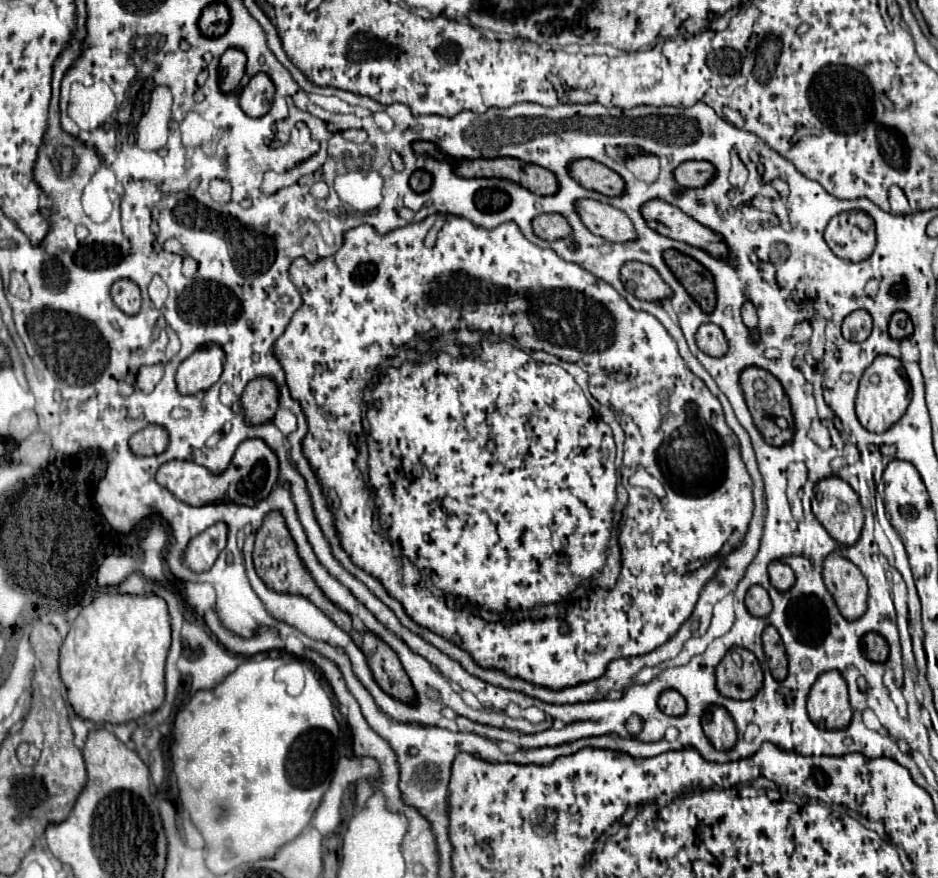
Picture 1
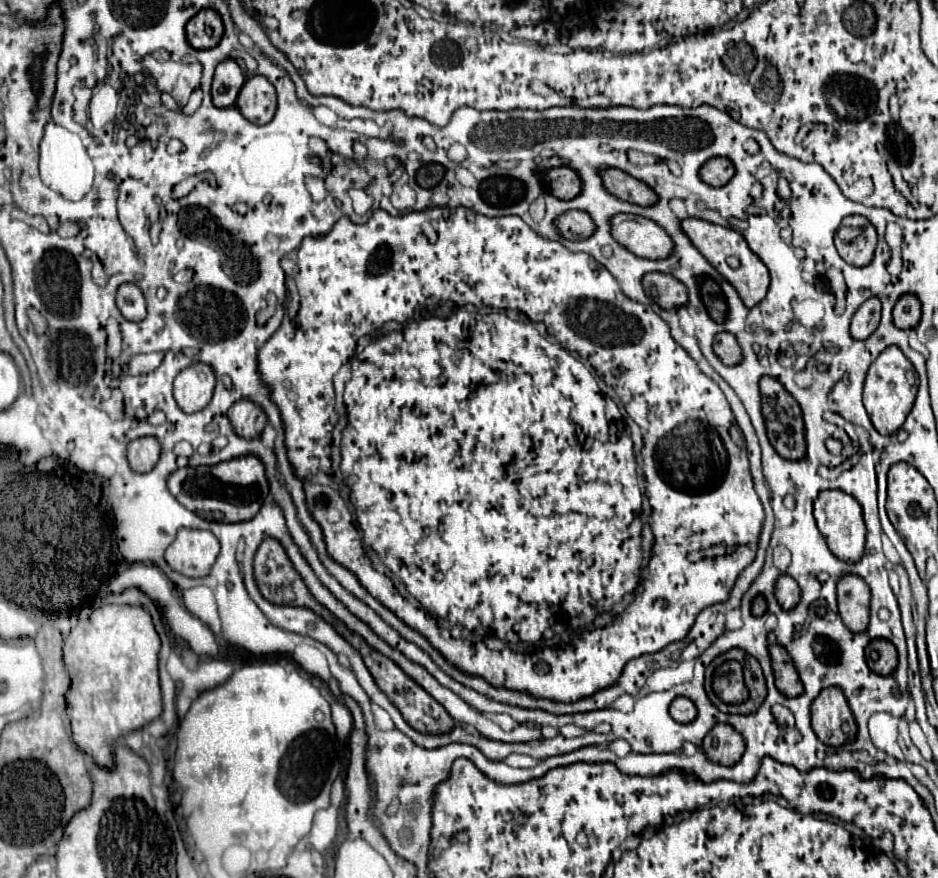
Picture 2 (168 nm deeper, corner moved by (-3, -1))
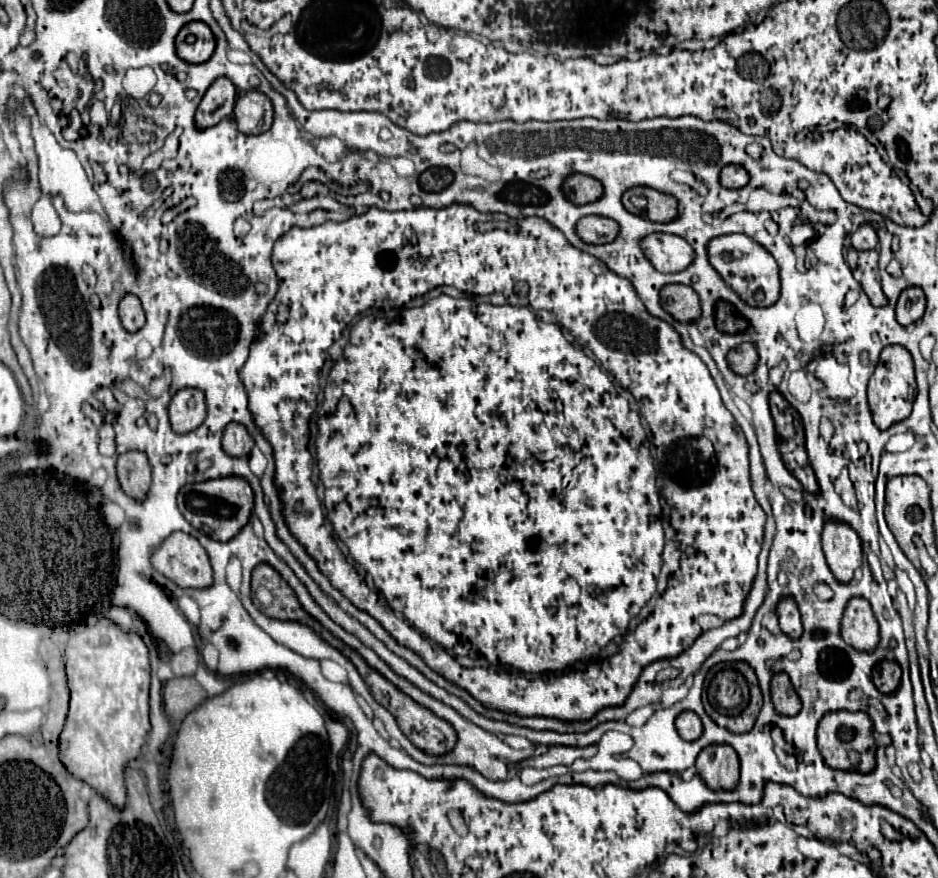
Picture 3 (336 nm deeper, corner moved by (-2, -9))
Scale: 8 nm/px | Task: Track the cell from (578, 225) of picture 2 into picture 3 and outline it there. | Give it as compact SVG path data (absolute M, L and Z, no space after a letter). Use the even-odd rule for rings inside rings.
M584 216L584 218L580 218L576 230L578 230L578 236L586 244L608 244L608 242L616 240L620 226L612 218Z

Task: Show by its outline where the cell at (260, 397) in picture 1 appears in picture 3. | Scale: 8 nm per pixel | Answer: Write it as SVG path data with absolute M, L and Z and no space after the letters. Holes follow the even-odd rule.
M228 424L224 430L224 438L222 438L222 450L228 456L242 456L246 458L250 454L254 446L254 440L250 438L250 434L246 432L246 428L242 424Z

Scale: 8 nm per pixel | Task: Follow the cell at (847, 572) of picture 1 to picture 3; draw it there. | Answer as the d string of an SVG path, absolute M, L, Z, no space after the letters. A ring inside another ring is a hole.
M852 598L844 610L840 634L852 648L860 652L872 652L878 646L880 628L870 608L870 602L864 598Z

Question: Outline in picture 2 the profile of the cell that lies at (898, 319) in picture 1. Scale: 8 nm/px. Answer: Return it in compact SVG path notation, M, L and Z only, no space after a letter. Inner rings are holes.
M911 294L903 296L893 308L893 322L901 330L915 328L919 324L919 318L921 318L921 304Z

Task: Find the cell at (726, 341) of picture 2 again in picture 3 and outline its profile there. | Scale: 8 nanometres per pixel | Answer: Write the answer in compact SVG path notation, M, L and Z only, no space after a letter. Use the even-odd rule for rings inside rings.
M744 342L736 348L732 348L730 354L728 354L728 364L738 376L748 376L750 372L754 372L754 368L758 364L756 346L750 344L750 342Z

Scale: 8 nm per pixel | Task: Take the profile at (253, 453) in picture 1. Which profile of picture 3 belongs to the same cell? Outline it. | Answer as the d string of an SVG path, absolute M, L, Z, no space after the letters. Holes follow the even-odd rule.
M230 476L230 478L216 478L216 480L200 482L200 484L186 484L178 494L178 506L180 506L182 516L194 528L202 530L202 526L206 526L212 530L210 536L214 540L228 542L250 520L250 514L254 508L254 496L252 496L252 488L246 480Z

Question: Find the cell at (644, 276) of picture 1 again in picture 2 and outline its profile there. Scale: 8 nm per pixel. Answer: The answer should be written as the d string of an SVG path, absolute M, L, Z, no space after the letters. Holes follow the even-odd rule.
M649 272L647 276L643 276L643 290L665 310L687 304L687 288L679 280L663 272Z

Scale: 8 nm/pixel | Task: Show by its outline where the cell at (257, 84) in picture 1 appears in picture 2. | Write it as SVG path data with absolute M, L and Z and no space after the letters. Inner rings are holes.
M251 76L235 102L241 114L253 124L267 124L273 120L277 110L277 96L273 84L265 76Z

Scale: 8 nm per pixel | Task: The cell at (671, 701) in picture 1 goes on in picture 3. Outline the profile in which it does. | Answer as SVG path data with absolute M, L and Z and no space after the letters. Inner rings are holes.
M682 712L676 718L676 728L686 742L694 742L702 736L702 720L694 712Z

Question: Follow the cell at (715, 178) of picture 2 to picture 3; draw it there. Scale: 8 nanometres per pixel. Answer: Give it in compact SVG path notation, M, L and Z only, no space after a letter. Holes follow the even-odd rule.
M734 164L726 166L720 174L720 184L726 188L744 188L748 180L750 180L748 172L742 166L734 166Z

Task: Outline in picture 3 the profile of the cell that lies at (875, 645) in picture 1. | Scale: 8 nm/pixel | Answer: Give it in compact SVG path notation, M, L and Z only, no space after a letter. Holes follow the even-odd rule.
M884 660L878 664L878 682L876 682L876 688L882 692L882 694L892 694L898 686L900 686L900 666L896 662L890 662L890 660Z

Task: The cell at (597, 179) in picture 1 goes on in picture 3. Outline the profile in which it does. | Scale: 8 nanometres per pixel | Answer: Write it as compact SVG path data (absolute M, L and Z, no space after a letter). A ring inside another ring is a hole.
M636 186L624 192L622 202L626 206L628 212L632 214L646 214L648 212L648 220L652 222L672 222L678 216L678 202L674 196L658 192L654 188L646 188L646 186ZM632 196L646 196L648 198L648 206L644 212L640 212L634 204L632 204Z

